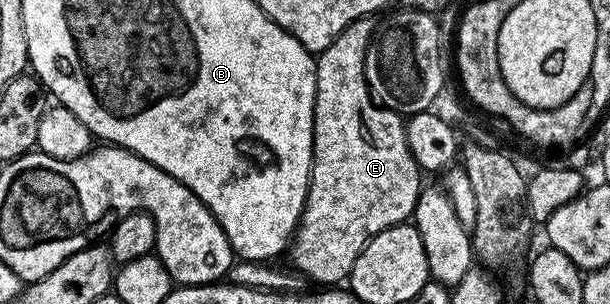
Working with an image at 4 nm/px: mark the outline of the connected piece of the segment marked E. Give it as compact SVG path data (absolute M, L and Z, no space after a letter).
M376 17L360 18L351 24L347 24L347 28L343 28L343 32L339 32L339 36L335 36L335 40L331 40L331 44L327 49L316 55L317 63L317 87L315 88L315 108L313 109L313 171L309 173L309 191L305 197L305 207L301 213L301 221L298 222L296 231L291 239L291 245L287 250L287 258L290 258L292 269L297 273L305 275L310 283L320 285L325 288L332 287L334 284L341 284L346 281L351 272L351 268L355 264L355 260L359 256L359 252L363 252L365 245L373 239L379 232L383 232L392 226L400 226L412 215L417 197L420 196L423 189L423 171L417 165L416 160L411 156L411 148L407 148L407 136L405 135L405 122L402 115L396 110L387 110L384 106L378 104L373 95L369 92L369 85L365 79L365 57L367 56L367 48L369 42L373 39L373 31L379 25Z

